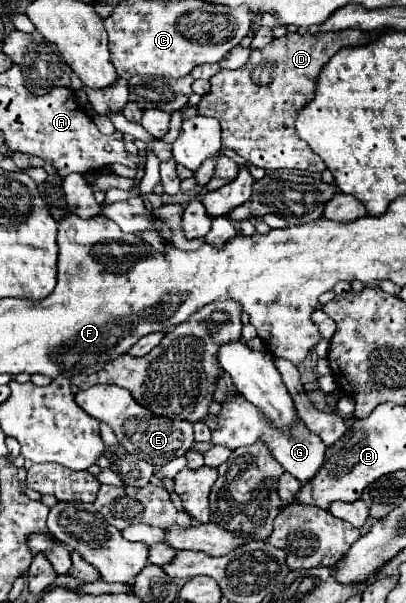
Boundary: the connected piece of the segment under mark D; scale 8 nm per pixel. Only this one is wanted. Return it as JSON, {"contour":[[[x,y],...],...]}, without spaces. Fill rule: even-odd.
{"contour":[[[387,28],[373,32],[339,30],[297,34],[289,32],[283,38],[275,38],[265,48],[253,50],[249,62],[239,70],[221,70],[211,78],[211,90],[201,98],[199,114],[213,116],[223,128],[223,146],[233,148],[241,156],[247,156],[249,164],[263,170],[295,168],[321,174],[325,170],[323,160],[295,134],[295,116],[299,108],[305,108],[315,98],[315,86],[323,66],[341,48],[355,48],[369,44],[381,36]]]}

